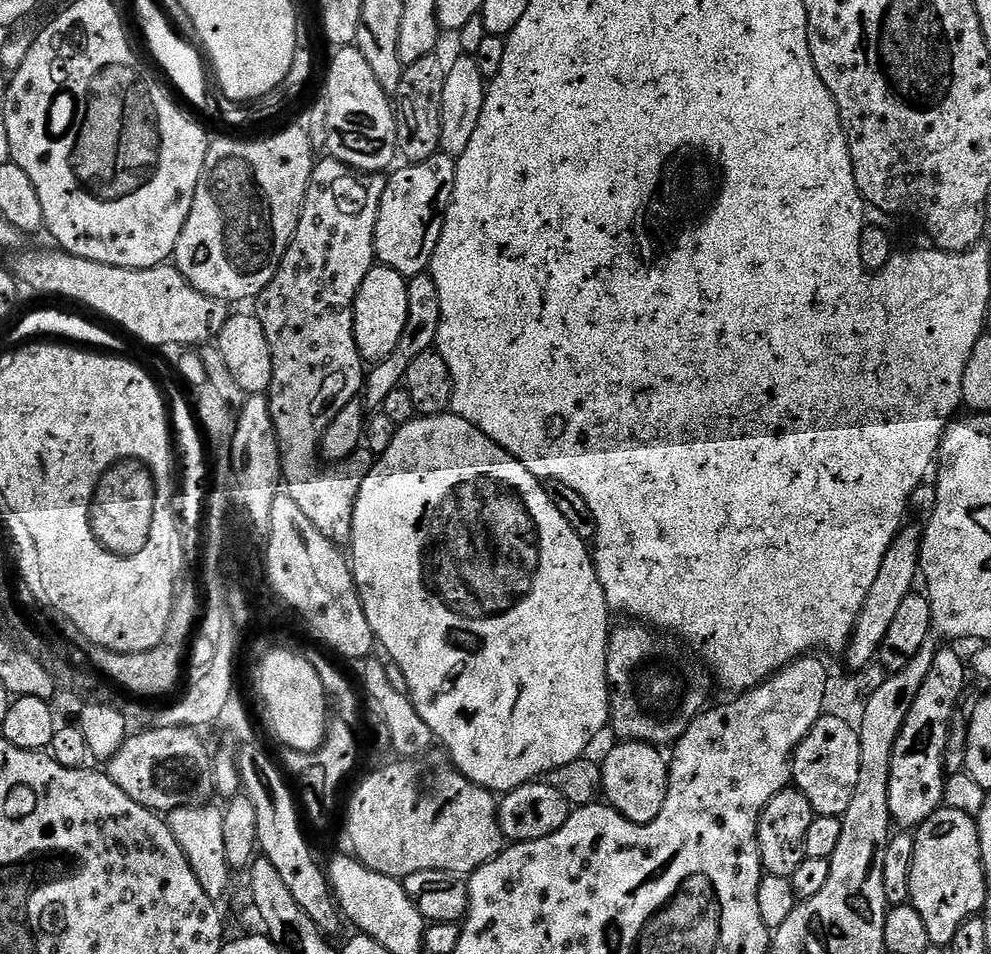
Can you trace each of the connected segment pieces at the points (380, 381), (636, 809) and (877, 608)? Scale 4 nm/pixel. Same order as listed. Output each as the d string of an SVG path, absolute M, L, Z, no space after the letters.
M423 272L411 277L408 280L408 297L410 298L410 310L406 310L406 330L402 330L402 338L398 338L398 346L394 346L393 352L385 360L371 365L364 381L362 403L365 409L372 414L383 409L386 398L405 383L412 365L433 351L438 338L438 326L442 318L442 302L438 302L438 286L434 286L432 275Z
M635 742L617 743L617 748L612 748L608 752L608 764L604 768L604 791L603 799L607 801L611 807L615 808L630 822L635 824L649 824L654 822L654 818L658 818L658 814L662 810L662 806L668 797L668 774L670 771L669 761L664 760L664 756L659 747L651 744L637 744Z
M919 527L901 528L900 534L894 538L890 550L886 550L886 558L878 569L878 578L874 578L874 586L870 586L870 594L866 594L866 602L858 616L858 622L852 631L852 637L846 649L848 664L855 670L863 670L879 657L880 647L890 631L898 609L906 597L913 595L915 584L920 576L920 541L922 532Z

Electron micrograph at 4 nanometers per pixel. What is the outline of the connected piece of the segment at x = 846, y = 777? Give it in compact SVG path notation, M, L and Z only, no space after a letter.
M821 715L820 721L806 734L806 738L796 748L792 756L792 780L795 787L810 802L816 816L834 816L842 818L850 810L850 801L854 798L854 789L858 787L860 769L860 733L852 728L840 716Z

